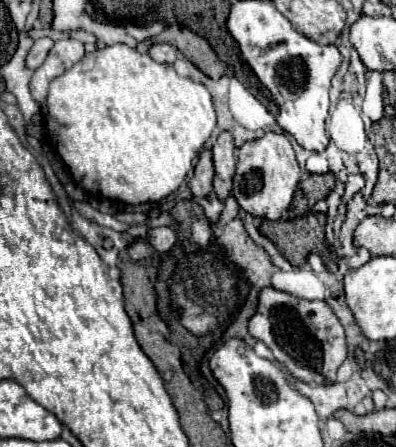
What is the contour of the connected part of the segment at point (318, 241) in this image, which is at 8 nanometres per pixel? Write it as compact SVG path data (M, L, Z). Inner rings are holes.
M305 214L295 220L275 222L263 220L259 230L277 246L291 266L305 264L311 252L327 256L327 264L335 264L335 256L329 256L331 252L325 244L325 214Z

